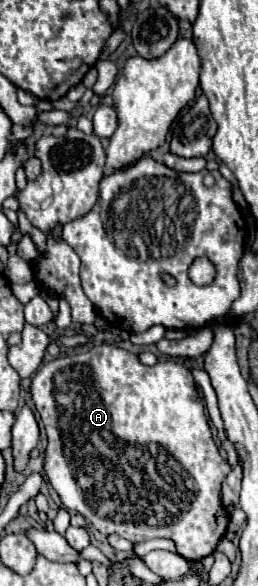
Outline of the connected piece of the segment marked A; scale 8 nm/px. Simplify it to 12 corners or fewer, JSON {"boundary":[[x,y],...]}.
{"boundary":[[109,346],[29,392],[43,470],[105,536],[201,560],[229,526],[185,366]]}

